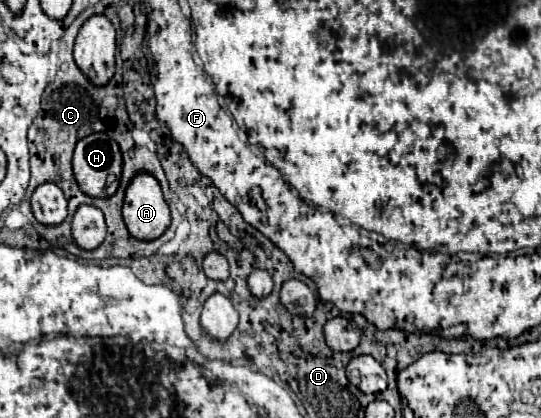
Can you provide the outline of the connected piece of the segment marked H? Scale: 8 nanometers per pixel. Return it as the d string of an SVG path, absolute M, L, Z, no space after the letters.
M103 132L81 138L73 154L73 172L79 188L95 198L113 196L121 178L121 152Z

